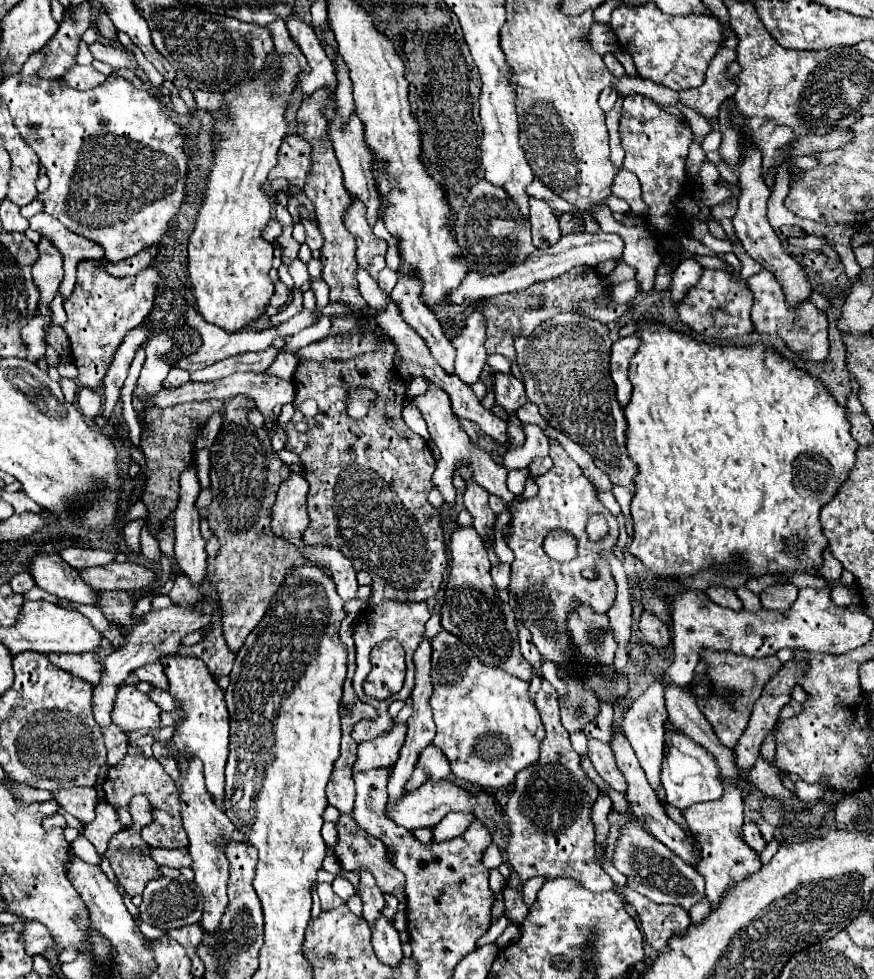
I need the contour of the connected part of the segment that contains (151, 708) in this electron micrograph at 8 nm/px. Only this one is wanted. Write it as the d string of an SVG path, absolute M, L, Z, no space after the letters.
M122 686L112 710L112 722L124 732L130 730L154 730L160 728L160 706L156 706L148 694L136 686Z

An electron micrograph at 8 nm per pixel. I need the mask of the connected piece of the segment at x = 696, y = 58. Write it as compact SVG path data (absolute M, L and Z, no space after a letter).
M654 4L620 6L612 12L610 28L622 50L630 52L642 78L650 78L672 90L698 88L706 68L724 42L724 28L712 16L668 16Z

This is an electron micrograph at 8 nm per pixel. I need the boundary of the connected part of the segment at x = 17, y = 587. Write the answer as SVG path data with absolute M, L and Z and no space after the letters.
M20 572L20 574L16 574L16 576L10 580L10 586L12 586L14 592L24 594L24 592L28 592L30 588L34 588L36 582L34 582L34 578L30 576L30 572Z

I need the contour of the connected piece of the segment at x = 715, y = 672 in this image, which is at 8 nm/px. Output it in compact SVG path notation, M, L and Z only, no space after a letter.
M704 652L702 658L710 662L706 674L712 680L712 694L710 694L712 698L698 700L698 706L702 708L706 720L714 726L720 742L726 744L728 748L734 748L738 744L738 738L744 734L748 726L752 706L760 698L764 684L782 668L782 662L776 656L764 656L762 660L758 660L758 658L746 658L728 652Z

